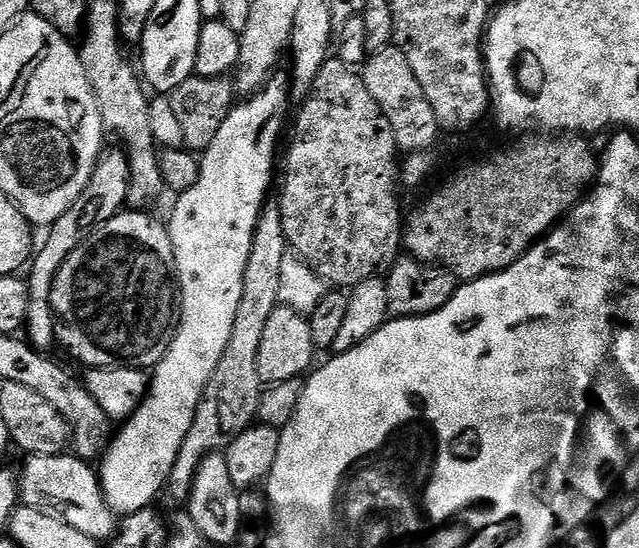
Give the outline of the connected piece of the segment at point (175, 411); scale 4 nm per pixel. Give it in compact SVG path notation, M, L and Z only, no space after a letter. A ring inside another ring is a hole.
M273 76L269 78L267 84L257 94L245 97L239 104L233 105L231 112L226 116L226 124L222 124L222 129L218 131L218 136L214 136L214 144L210 144L210 148L203 151L202 157L200 158L198 184L194 184L194 188L190 188L187 192L179 195L175 199L176 207L172 210L172 219L167 219L166 225L168 235L172 241L172 251L174 252L174 260L176 261L176 281L178 283L178 321L176 323L176 334L172 337L172 343L166 352L166 356L162 356L162 360L151 371L148 392L144 401L128 417L127 422L123 423L115 431L114 437L107 443L107 447L98 462L100 464L100 466L98 465L100 487L104 493L104 499L106 500L106 504L110 504L110 508L118 516L127 516L139 510L149 509L153 505L152 501L159 494L162 494L162 491L167 487L168 477L174 468L174 460L178 460L178 452L182 448L182 440L186 440L186 432L190 432L190 424L194 424L194 412L198 412L198 404L202 400L202 392L206 388L206 384L210 380L214 368L218 368L218 360L222 360L222 352L226 352L226 344L230 344L230 332L234 332L234 316L238 316L238 303L242 301L242 276L246 272L246 260L250 260L250 248L254 240L254 228L258 224L260 214L264 211L265 202L269 201L270 198L268 189L272 186L272 169L275 166L277 169L278 166L276 145L280 142L280 133L283 132L284 121L288 118L290 82L287 77L280 77Z

